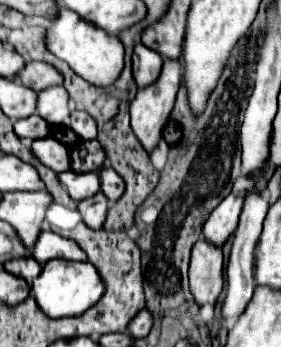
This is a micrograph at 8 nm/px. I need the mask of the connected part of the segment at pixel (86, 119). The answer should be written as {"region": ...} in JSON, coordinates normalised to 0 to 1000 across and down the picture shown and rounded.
{"region":[[[256,317],[249,323],[249,369],[292,398],[292,403],[327,403],[342,398],[342,352],[320,329],[285,323],[285,317]]]}

